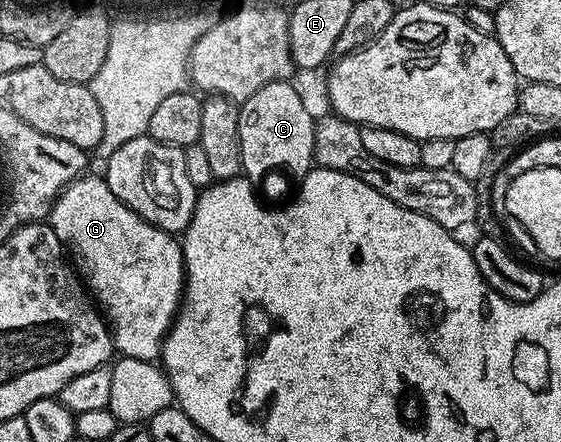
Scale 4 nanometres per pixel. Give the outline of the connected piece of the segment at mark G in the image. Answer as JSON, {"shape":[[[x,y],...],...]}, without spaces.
{"shape":[[[90,175],[79,176],[60,193],[50,211],[49,226],[56,230],[63,249],[72,254],[85,287],[109,327],[115,353],[157,361],[186,286],[181,243],[124,206],[101,175]]]}

